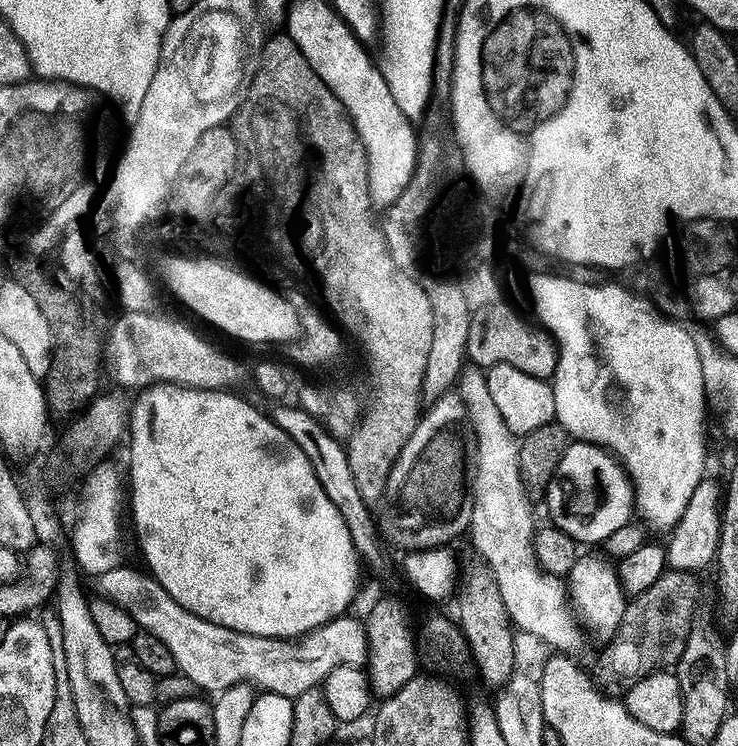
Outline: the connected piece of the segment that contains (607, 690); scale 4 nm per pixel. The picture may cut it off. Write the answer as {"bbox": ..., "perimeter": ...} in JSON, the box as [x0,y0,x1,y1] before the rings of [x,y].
{"bbox":[590,570,700,697],"perimeter":[[[665,570],[642,594],[625,603],[622,622],[612,639],[603,645],[596,665],[590,668],[590,679],[605,696],[623,697],[641,676],[652,672],[675,669],[682,658],[682,650],[691,634],[696,616],[696,603],[700,600],[697,573]]]}

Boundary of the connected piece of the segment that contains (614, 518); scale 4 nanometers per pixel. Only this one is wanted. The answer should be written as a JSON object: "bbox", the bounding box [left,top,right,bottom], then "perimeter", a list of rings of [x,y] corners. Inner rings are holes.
{"bbox":[542,440,634,545],"perimeter":[[[576,440],[569,443],[561,454],[556,472],[552,476],[542,497],[542,504],[548,507],[551,527],[562,530],[577,545],[603,545],[614,530],[622,530],[634,516],[634,502],[632,499],[631,483],[619,460],[599,444],[588,444],[586,441]]]}

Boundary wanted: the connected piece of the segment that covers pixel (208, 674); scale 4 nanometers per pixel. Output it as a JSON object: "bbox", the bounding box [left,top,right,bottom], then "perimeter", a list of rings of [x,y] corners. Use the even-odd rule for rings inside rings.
{"bbox":[94,566,368,698],"perimeter":[[[127,566],[106,570],[106,574],[95,576],[94,584],[97,597],[122,606],[122,610],[134,618],[141,633],[149,632],[154,639],[164,643],[165,650],[176,663],[175,671],[190,678],[197,688],[209,694],[224,692],[230,686],[247,682],[265,692],[295,698],[311,688],[319,689],[338,666],[360,666],[368,659],[363,623],[349,614],[337,615],[299,638],[251,636],[186,610],[157,582],[155,576],[144,570],[138,572]]]}

